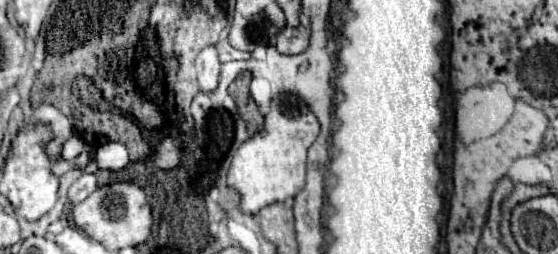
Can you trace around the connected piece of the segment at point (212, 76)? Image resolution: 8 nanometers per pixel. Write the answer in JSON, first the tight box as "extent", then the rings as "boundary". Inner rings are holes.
{"extent":[195,46,221,94],"boundary":[[[213,46],[201,50],[197,60],[195,60],[195,68],[197,68],[199,90],[203,94],[213,92],[219,84],[219,68],[221,68],[221,62],[217,58],[217,50]]]}

